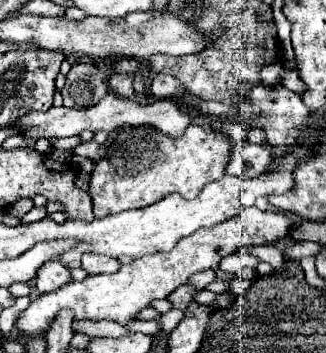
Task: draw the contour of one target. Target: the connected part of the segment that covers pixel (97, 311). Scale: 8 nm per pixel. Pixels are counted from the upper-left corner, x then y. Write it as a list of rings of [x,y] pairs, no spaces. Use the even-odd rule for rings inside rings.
[[[256,206],[244,207],[238,216],[232,220],[220,222],[210,228],[196,230],[194,234],[182,238],[170,252],[156,252],[132,260],[124,264],[114,274],[98,274],[88,276],[82,282],[70,282],[56,292],[42,294],[34,300],[28,310],[24,310],[18,320],[16,328],[30,336],[44,334],[50,328],[50,322],[56,318],[58,310],[70,308],[76,312],[76,320],[114,320],[118,324],[126,324],[136,318],[136,312],[146,308],[156,298],[166,298],[174,288],[184,284],[192,274],[202,270],[216,270],[218,262],[224,256],[234,254],[238,248],[250,248],[260,244],[274,244],[288,235],[295,216],[290,213],[262,211]]]

